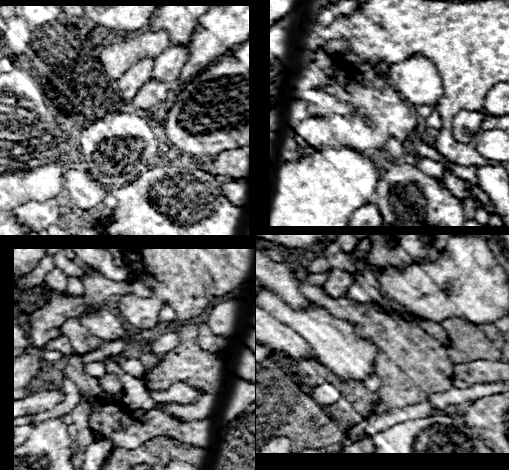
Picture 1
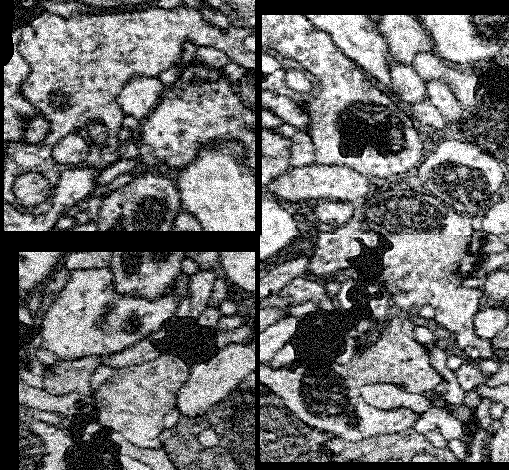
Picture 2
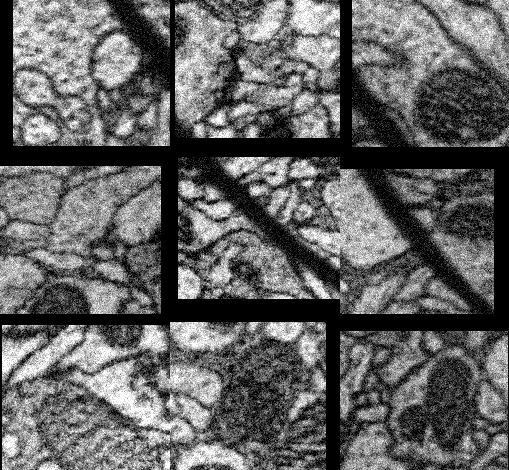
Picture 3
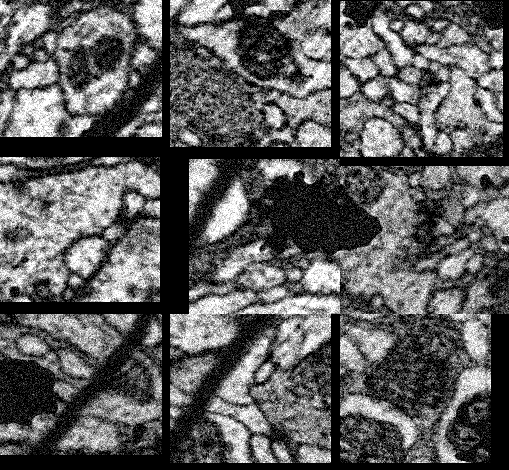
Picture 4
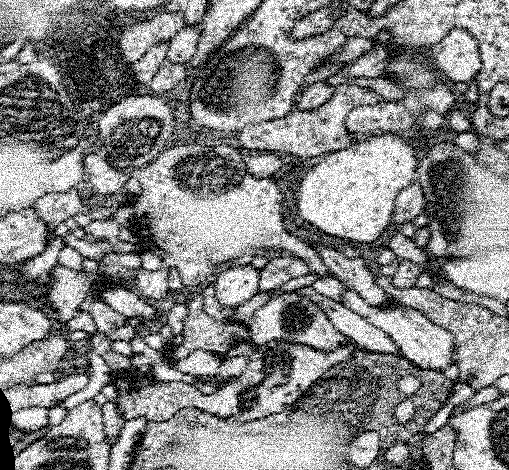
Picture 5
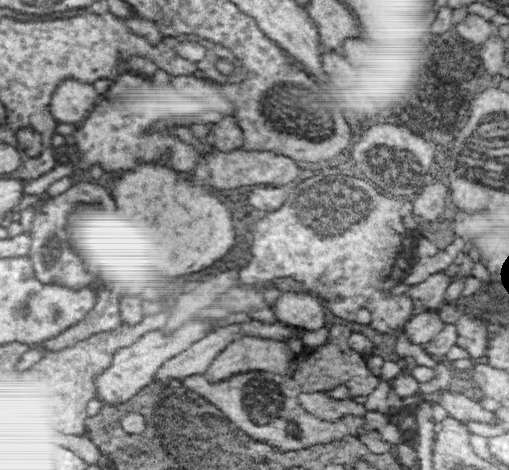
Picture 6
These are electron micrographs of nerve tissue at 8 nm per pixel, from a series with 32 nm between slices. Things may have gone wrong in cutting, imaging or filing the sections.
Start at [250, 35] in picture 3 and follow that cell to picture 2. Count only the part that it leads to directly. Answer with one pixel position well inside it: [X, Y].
[500, 221]

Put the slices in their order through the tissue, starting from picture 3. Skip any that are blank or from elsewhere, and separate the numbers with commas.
3, 5, 1, 6, 2, 4

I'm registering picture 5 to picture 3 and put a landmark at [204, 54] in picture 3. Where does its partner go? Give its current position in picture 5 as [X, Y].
[163, 199]

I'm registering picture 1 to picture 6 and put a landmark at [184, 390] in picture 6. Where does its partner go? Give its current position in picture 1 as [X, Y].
[271, 357]

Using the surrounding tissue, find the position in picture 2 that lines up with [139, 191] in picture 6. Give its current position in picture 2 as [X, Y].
[205, 184]

